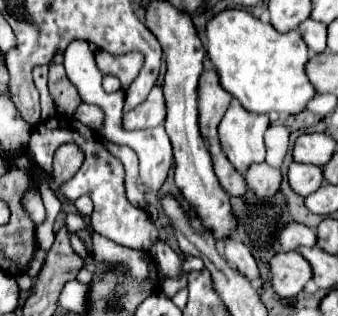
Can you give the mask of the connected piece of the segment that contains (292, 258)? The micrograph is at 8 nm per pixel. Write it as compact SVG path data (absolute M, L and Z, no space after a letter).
M280 252L270 260L270 282L280 298L296 296L312 278L310 264L298 252Z

